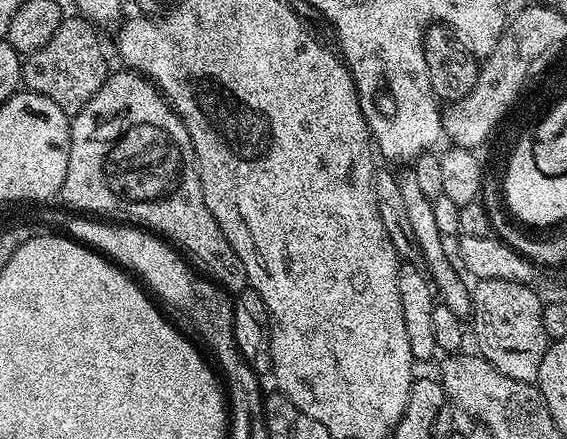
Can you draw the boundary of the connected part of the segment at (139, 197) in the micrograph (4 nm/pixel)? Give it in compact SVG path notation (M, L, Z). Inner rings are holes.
M131 69L119 70L109 74L102 89L71 120L68 164L66 177L60 180L59 202L73 207L76 213L131 221L179 248L225 292L245 290L246 265L206 209L186 125L150 80Z

